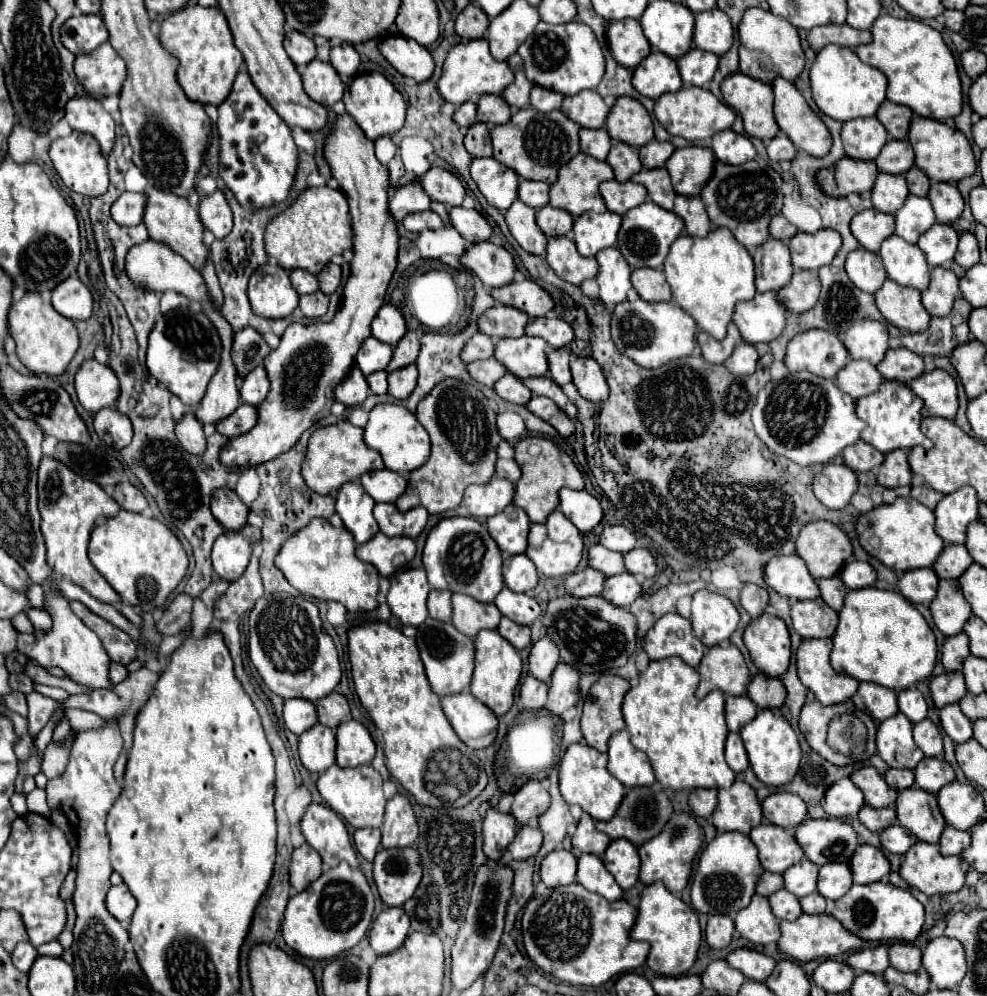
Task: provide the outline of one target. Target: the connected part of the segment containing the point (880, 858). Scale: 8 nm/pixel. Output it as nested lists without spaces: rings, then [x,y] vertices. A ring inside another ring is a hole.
[[[867,844],[857,846],[855,854],[849,860],[849,868],[853,874],[853,884],[871,884],[883,880],[891,870],[885,854],[879,848]]]

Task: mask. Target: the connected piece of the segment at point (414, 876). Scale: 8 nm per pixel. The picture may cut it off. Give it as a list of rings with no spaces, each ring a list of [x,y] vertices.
[[[415,846],[381,848],[373,860],[373,880],[387,906],[403,906],[421,882],[421,854]]]

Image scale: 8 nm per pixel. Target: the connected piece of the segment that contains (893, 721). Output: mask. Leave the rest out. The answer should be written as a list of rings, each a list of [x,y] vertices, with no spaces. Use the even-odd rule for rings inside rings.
[[[899,712],[879,724],[877,730],[877,754],[889,768],[915,768],[923,758],[921,750],[911,736],[913,724]]]

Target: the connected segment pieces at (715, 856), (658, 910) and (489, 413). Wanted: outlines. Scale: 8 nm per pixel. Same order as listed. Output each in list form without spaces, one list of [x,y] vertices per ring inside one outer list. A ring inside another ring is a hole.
[[[717,834],[699,856],[699,864],[691,884],[691,906],[703,914],[725,914],[733,918],[749,904],[751,896],[755,894],[755,884],[763,874],[761,870],[763,868],[757,858],[757,848],[745,834]]]
[[[661,882],[649,884],[641,892],[639,902],[639,914],[635,920],[635,926],[629,934],[633,940],[647,940],[649,942],[649,954],[647,954],[647,966],[661,974],[661,976],[681,976],[685,974],[695,958],[701,944],[701,926],[697,920],[697,914],[691,906],[687,906],[681,898],[669,894]]]
[[[447,378],[445,382],[439,382],[417,406],[417,420],[431,436],[431,458],[421,468],[409,474],[407,490],[395,502],[397,510],[407,512],[415,506],[423,506],[427,508],[429,514],[441,514],[461,504],[463,492],[469,484],[487,484],[495,472],[495,460],[497,460],[495,450],[497,444],[501,442],[501,436],[495,426],[495,416],[497,414],[487,406],[487,398],[475,386],[467,382],[457,382],[455,378]]]

